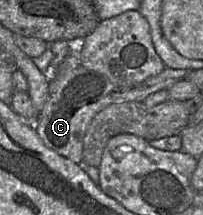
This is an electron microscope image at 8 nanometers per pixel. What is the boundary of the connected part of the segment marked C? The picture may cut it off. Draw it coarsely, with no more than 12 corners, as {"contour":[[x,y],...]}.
{"contour":[[82,65],[60,68],[35,130],[75,164],[94,116],[112,103],[143,102],[184,80],[165,67],[118,86]]}

